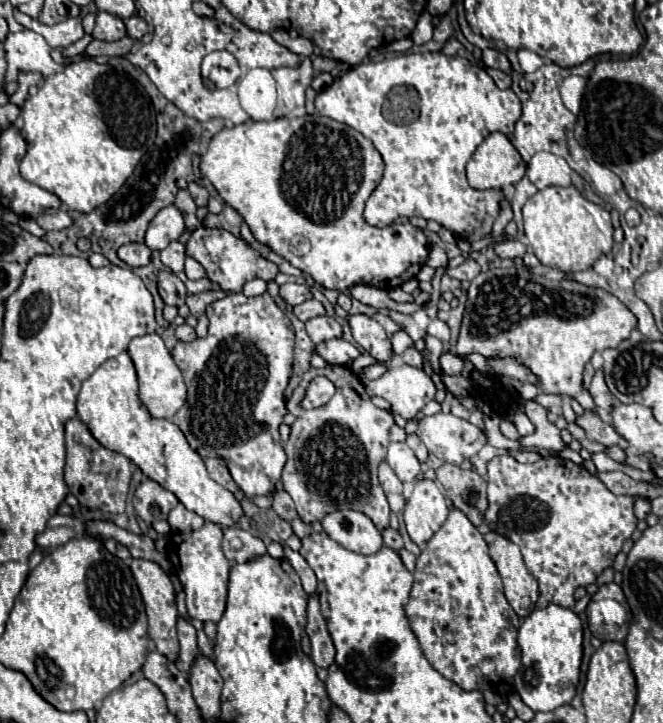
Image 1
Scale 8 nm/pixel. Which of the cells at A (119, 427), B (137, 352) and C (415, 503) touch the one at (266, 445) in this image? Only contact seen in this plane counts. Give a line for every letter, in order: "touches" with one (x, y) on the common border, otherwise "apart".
A: touches (186, 438)
B: touches (183, 380)
C: apart

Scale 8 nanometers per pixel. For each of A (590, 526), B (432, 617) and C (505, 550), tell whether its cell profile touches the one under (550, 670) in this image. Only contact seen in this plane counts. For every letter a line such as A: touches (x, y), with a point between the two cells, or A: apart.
A: touches (555, 604)
B: touches (520, 655)
C: touches (529, 613)

